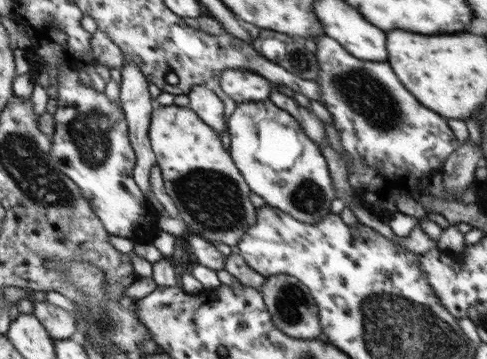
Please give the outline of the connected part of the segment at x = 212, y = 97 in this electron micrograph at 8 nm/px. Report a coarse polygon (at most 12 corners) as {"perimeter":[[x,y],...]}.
{"perimeter":[[204,84],[188,93],[191,109],[220,136],[223,101]]}

